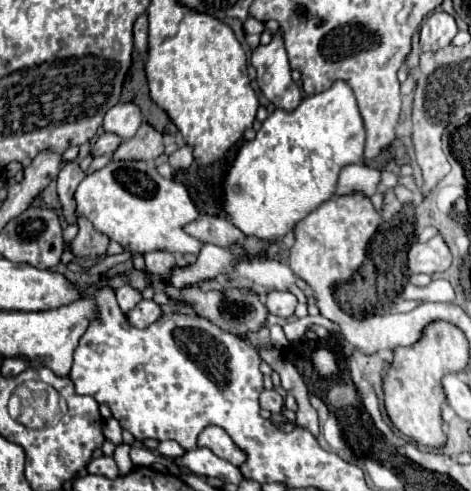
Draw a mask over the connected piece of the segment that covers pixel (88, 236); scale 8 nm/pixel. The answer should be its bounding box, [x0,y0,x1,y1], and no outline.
[71,218,109,260]

